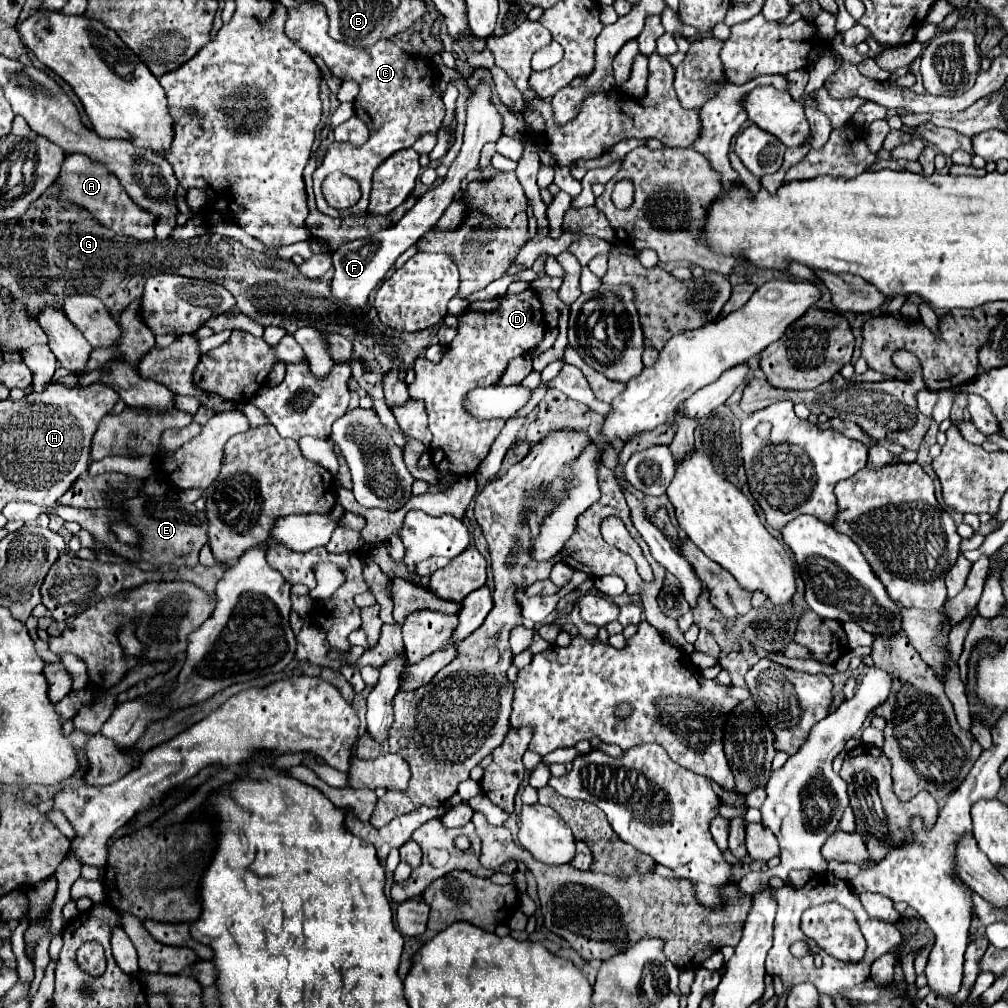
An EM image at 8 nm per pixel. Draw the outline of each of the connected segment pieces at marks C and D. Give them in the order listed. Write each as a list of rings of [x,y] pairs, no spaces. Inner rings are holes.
[[[298,2],[296,8],[286,10],[286,36],[294,40],[304,52],[310,56],[318,56],[324,60],[326,68],[338,76],[340,80],[356,80],[360,84],[360,94],[354,100],[354,110],[360,120],[368,124],[370,140],[356,148],[352,144],[336,144],[328,146],[324,162],[314,172],[314,194],[318,210],[326,216],[348,216],[348,214],[364,214],[368,208],[368,194],[372,186],[374,170],[394,152],[402,148],[410,148],[416,138],[424,132],[436,132],[444,118],[442,98],[432,90],[436,72],[432,60],[428,58],[410,58],[402,48],[398,48],[390,40],[380,40],[372,48],[348,48],[328,36],[328,18],[326,8],[320,2]],[[330,172],[344,172],[352,180],[360,184],[360,200],[352,208],[332,208],[322,196],[322,180]]]
[[[524,290],[522,294],[506,294],[490,302],[472,302],[466,312],[458,318],[458,334],[450,342],[438,364],[426,360],[424,356],[416,358],[416,378],[408,386],[410,396],[424,400],[430,416],[430,458],[438,472],[442,474],[474,474],[482,460],[488,456],[492,442],[500,434],[504,420],[478,420],[464,408],[464,396],[474,388],[496,386],[504,376],[508,362],[516,356],[528,354],[546,332],[542,304],[538,294]]]

